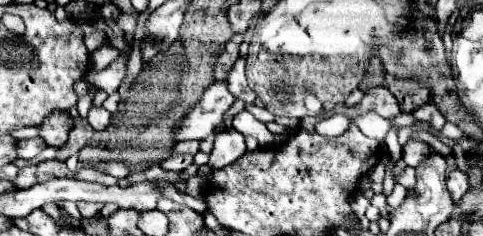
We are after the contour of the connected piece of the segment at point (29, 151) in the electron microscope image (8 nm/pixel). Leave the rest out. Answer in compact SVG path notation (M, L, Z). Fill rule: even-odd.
M35 138L35 140L31 140L23 150L19 150L19 158L25 158L25 160L31 160L31 158L35 158L41 150L45 148L45 144L43 144L43 140L39 140L39 138Z

